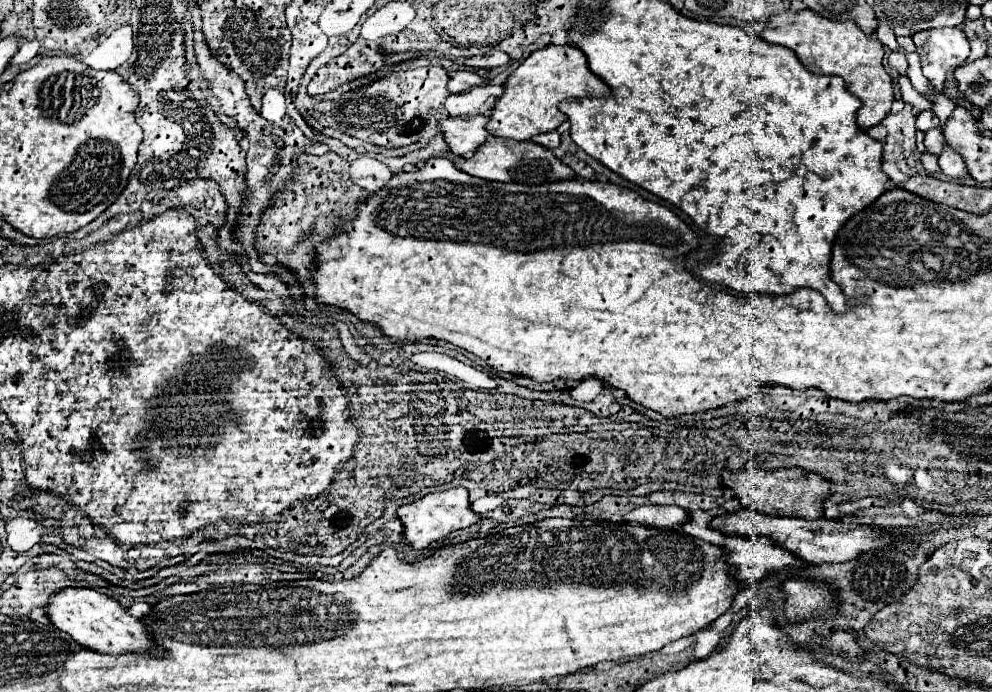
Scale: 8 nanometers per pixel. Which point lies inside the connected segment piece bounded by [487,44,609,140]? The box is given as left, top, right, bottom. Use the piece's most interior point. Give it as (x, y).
(528, 106)

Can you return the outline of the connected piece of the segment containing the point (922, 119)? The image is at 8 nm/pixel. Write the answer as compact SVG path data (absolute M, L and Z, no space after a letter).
M925 110L925 112L921 112L917 116L917 128L921 132L927 132L927 130L937 128L937 126L939 126L939 118L933 114L933 110Z

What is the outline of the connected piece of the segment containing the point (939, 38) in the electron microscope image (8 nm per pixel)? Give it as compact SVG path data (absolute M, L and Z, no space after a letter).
M933 28L933 30L913 34L913 42L917 46L917 54L921 56L923 76L935 86L933 90L941 94L947 72L961 66L969 56L969 42L965 38L965 32L961 28Z

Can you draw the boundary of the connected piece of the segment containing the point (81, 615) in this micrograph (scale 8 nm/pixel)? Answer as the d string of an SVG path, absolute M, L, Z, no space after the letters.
M65 588L59 594L51 596L51 602L47 606L49 618L53 626L67 632L77 644L81 644L87 650L99 652L99 654L127 654L127 652L143 652L151 656L161 656L163 650L153 642L153 636L143 628L139 618L133 618L127 614L127 610L107 594L101 594L91 588Z

